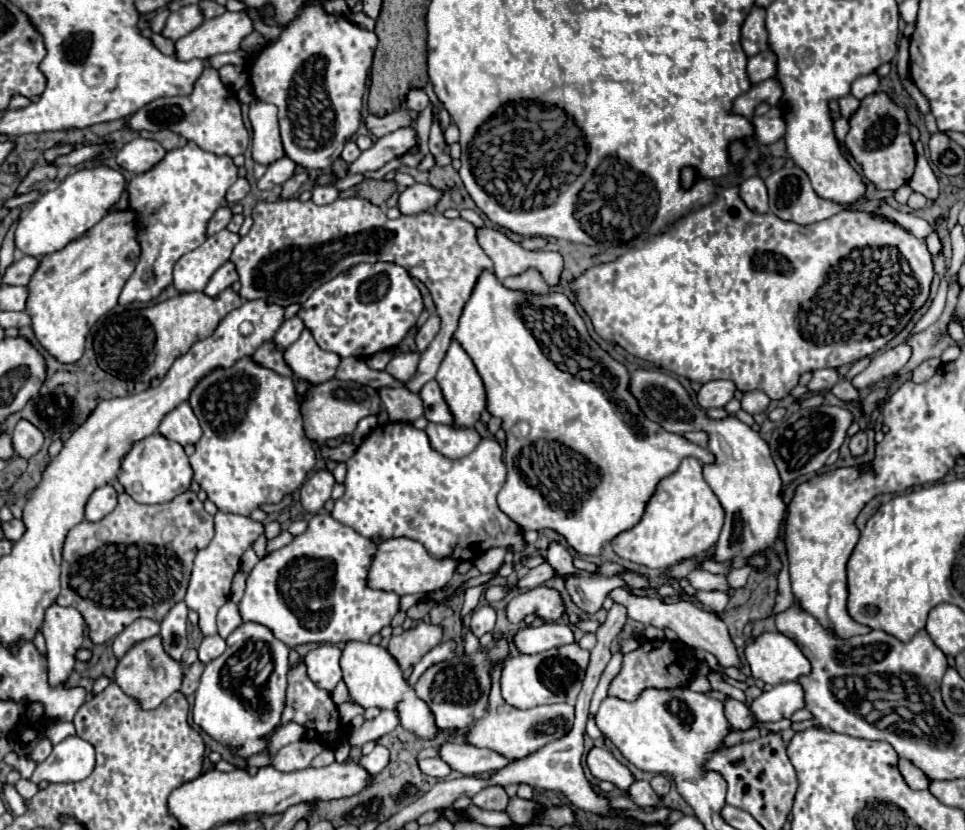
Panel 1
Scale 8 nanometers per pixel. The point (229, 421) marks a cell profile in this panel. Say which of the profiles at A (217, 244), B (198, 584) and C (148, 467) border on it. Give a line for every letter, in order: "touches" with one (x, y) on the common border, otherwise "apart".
A: apart
B: touches (233, 512)
C: touches (191, 468)

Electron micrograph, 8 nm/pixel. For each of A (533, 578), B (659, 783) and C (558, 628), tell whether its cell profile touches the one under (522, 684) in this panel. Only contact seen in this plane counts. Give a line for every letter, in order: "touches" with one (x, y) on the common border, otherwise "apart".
A: apart
B: apart
C: touches (547, 649)

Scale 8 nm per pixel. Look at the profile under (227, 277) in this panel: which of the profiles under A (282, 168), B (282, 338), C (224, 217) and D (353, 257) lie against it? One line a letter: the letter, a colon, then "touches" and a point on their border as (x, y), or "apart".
A: apart
B: apart
C: apart
D: touches (235, 268)

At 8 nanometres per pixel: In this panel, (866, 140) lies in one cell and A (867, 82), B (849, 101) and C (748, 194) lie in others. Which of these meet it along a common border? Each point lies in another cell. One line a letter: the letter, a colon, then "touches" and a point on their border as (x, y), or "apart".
A: touches (869, 94)
B: touches (855, 110)
C: apart

